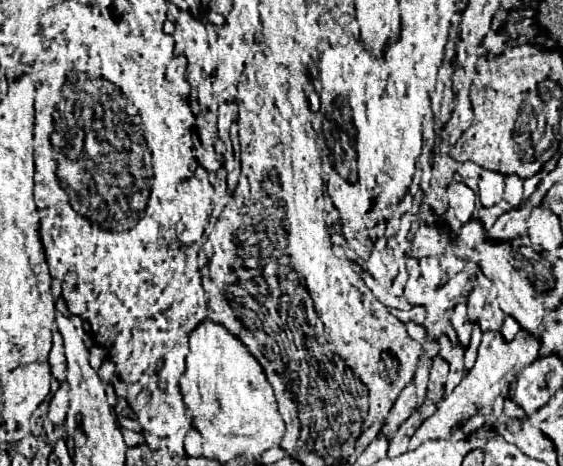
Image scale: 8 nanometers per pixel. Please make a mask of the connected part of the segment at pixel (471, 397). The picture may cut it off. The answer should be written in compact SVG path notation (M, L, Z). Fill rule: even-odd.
M487 330L483 332L483 340L479 344L479 352L477 358L473 362L473 366L463 374L461 382L457 386L453 386L437 404L437 410L423 418L421 424L415 428L411 440L409 440L409 448L417 448L421 442L429 440L429 438L443 438L447 436L455 426L463 424L467 418L481 414L485 416L487 422L495 422L497 416L503 412L503 404L509 398L509 390L511 384L517 380L517 374L521 374L521 370L533 362L543 344L539 344L537 340L537 332L529 332L529 330L519 330L515 334L513 340L505 340L497 330Z

